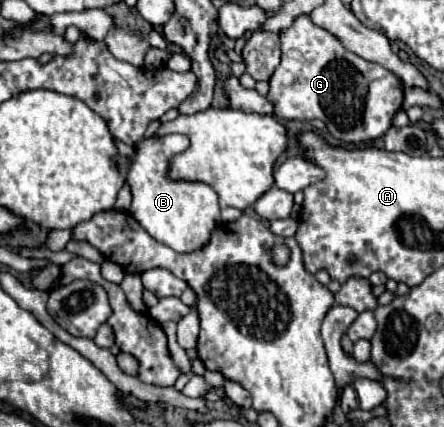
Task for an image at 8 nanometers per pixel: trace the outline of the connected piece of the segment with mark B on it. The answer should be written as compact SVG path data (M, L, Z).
M165 135L149 137L137 143L137 153L131 157L129 165L129 187L133 193L133 203L129 215L159 243L171 247L177 253L193 253L209 241L209 235L217 223L221 223L217 193L205 183L171 181L167 177L167 167L173 155L183 153L189 147L185 135Z

